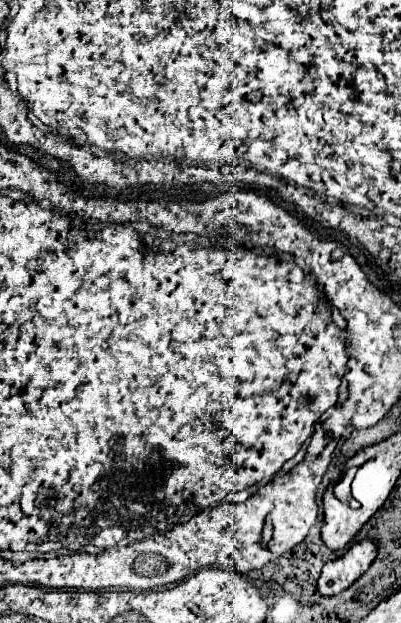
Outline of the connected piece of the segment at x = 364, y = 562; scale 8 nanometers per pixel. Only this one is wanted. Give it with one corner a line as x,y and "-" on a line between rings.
372,540
356,542
346,554
328,562
322,568
318,578
318,594
320,596
338,596
346,588
350,588
374,562
376,558
376,544

